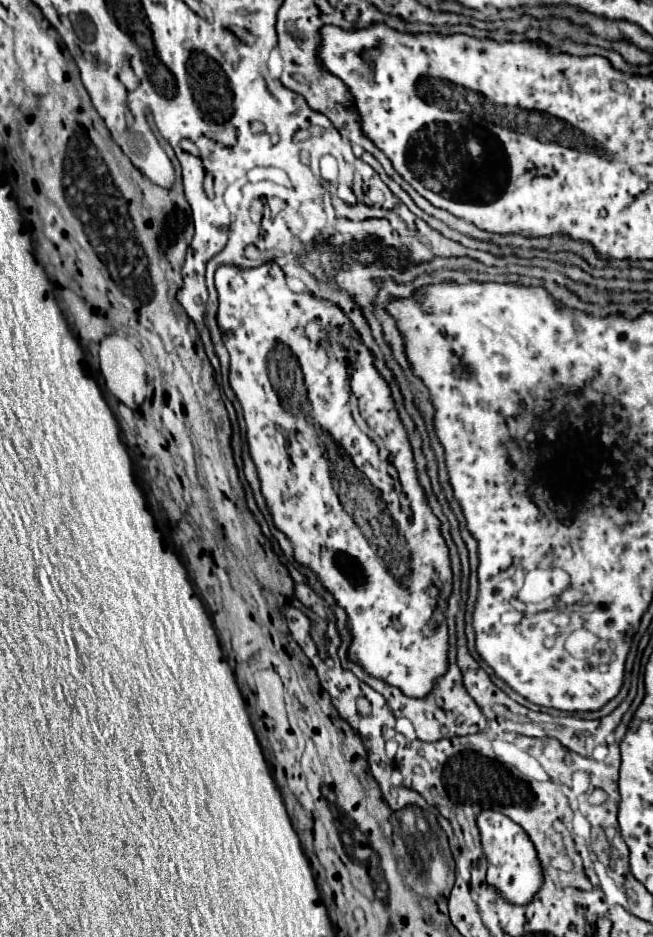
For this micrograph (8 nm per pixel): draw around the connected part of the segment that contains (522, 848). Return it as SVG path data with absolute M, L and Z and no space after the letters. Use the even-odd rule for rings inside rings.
M483 811L477 819L477 825L481 831L483 851L489 861L489 871L487 871L489 885L497 887L509 903L527 905L543 883L541 865L539 865L539 859L537 859L531 839L517 823L513 823L509 817L501 815L501 813Z

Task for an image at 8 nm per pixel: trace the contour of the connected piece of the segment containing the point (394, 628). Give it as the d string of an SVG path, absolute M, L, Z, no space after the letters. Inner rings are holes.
M263 263L251 269L241 269L235 265L219 265L215 271L215 287L219 293L217 325L221 329L223 343L231 355L229 383L243 407L249 453L257 467L261 493L267 501L275 527L289 537L295 561L301 563L303 567L313 569L319 577L319 583L335 597L337 605L345 609L349 619L349 629L353 635L353 641L347 651L349 661L361 665L365 673L369 673L371 677L377 677L401 689L407 697L427 697L427 693L431 693L431 689L435 687L435 681L441 675L445 675L449 669L447 661L449 631L447 631L445 611L447 611L447 597L451 597L453 573L451 573L449 549L445 547L441 535L439 535L439 547L433 547L433 541L437 541L437 537L431 533L435 533L435 527L439 527L439 519L433 515L425 497L425 489L417 479L413 449L407 431L399 419L399 413L395 409L389 383L375 369L373 353L361 343L359 333L355 333L351 321L339 309L339 305L315 297L309 291L293 293L287 287L285 273L277 263ZM309 323L317 323L319 327L325 329L323 341L309 339L305 331ZM351 395L355 395L361 417L375 434L363 433L355 425L349 407ZM307 421L317 425L317 435L315 431L311 431L311 425ZM407 549L411 551L409 553L411 581L407 581ZM387 551L393 551L391 557L393 565L387 565L385 559L381 561L381 557L387 557Z

